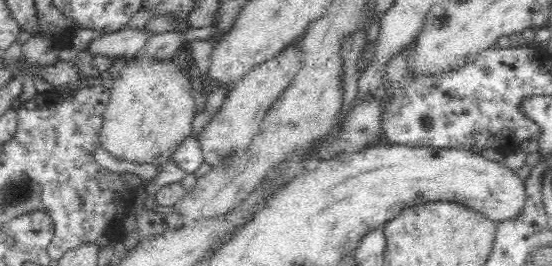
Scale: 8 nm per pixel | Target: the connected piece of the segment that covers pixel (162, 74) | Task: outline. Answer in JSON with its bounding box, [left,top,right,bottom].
[100,55,198,165]

